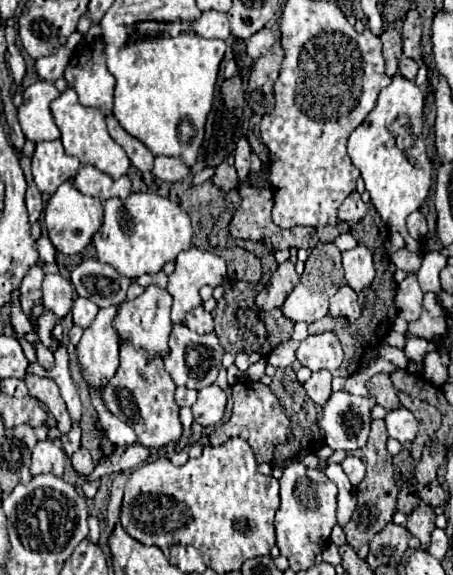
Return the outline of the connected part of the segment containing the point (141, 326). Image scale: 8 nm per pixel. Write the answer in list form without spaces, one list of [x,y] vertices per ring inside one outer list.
[[[146,287],[142,295],[138,295],[134,301],[122,301],[118,305],[118,311],[112,319],[112,325],[120,337],[120,343],[130,341],[136,349],[144,349],[148,353],[148,359],[154,357],[166,357],[168,355],[168,337],[172,333],[172,321],[170,321],[170,307],[172,297],[166,289],[160,287]]]

